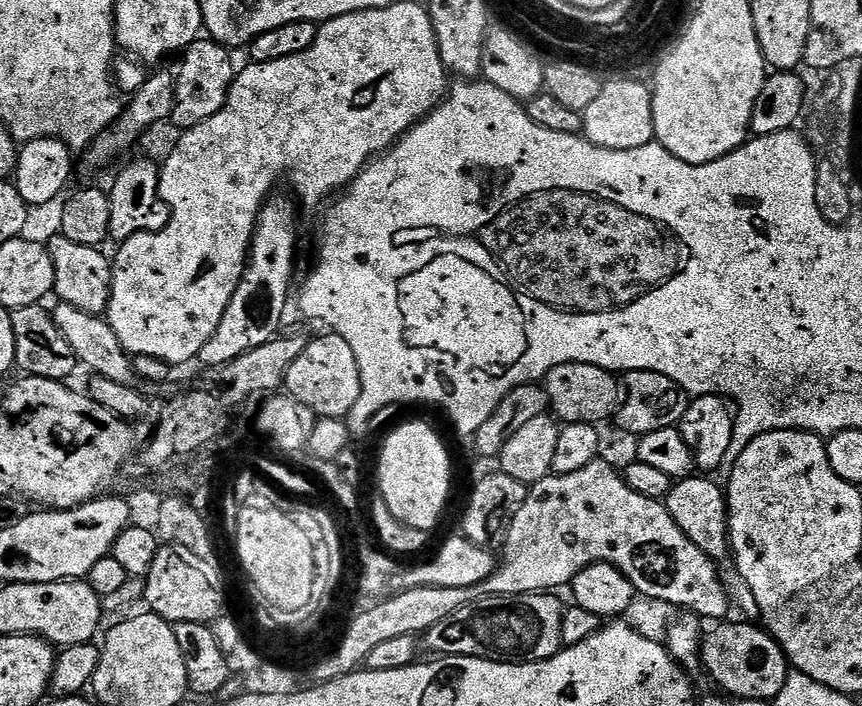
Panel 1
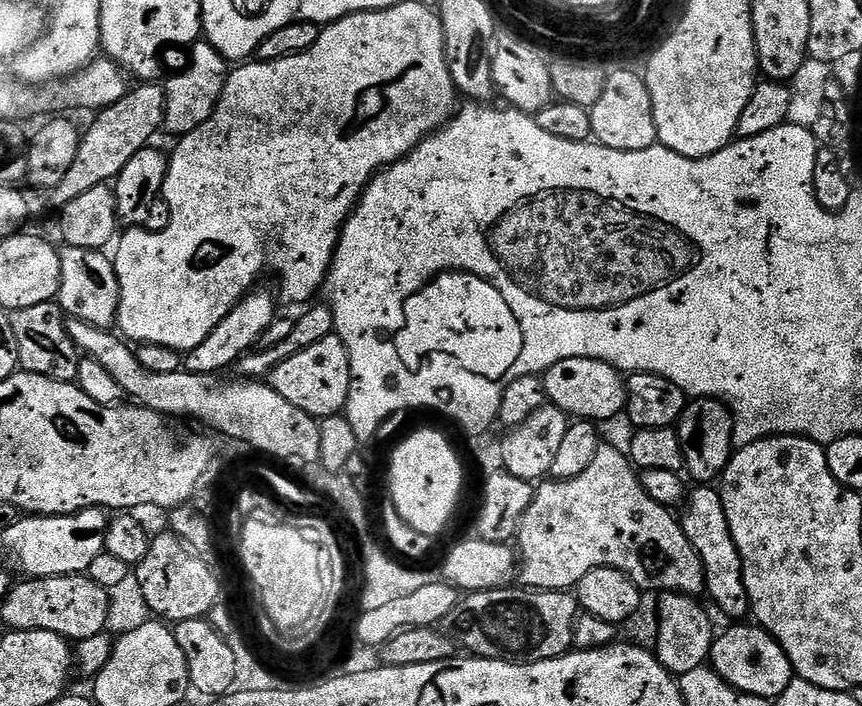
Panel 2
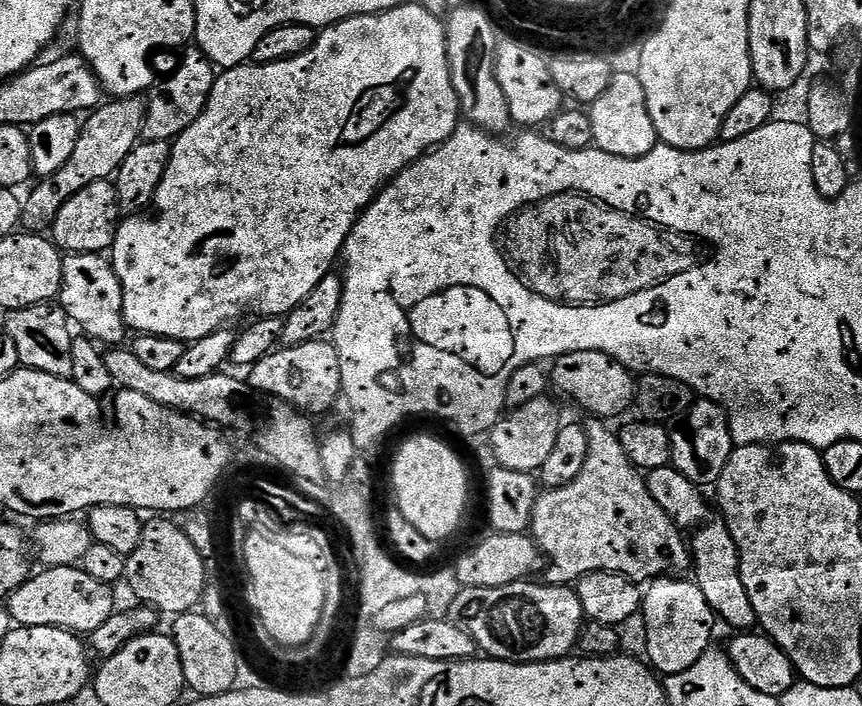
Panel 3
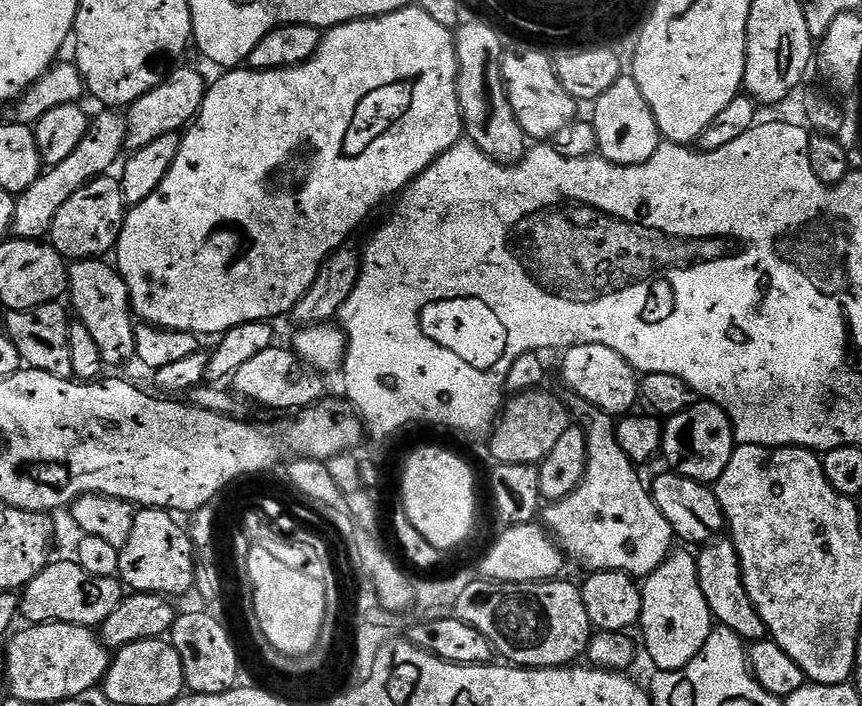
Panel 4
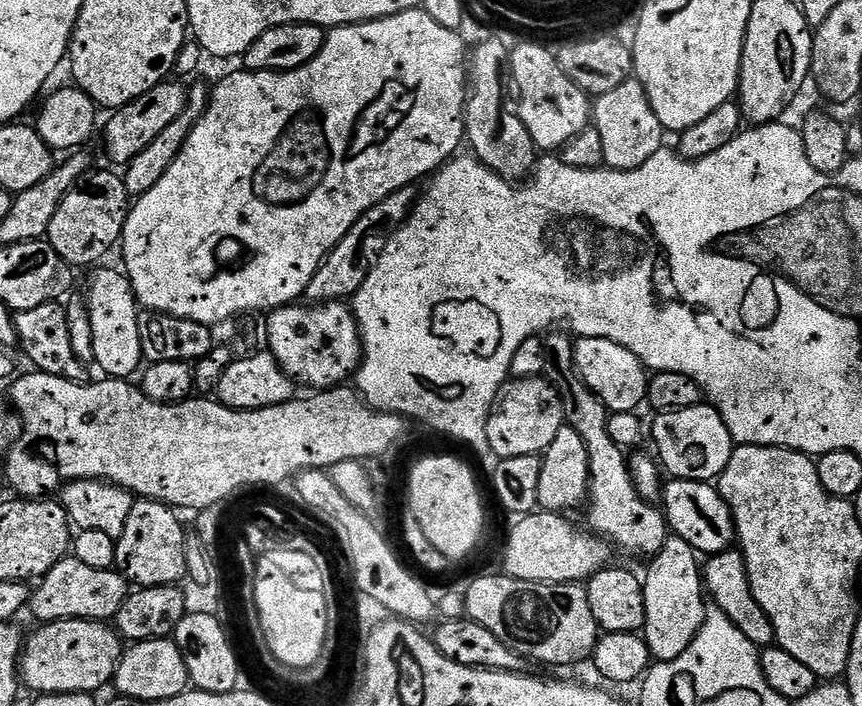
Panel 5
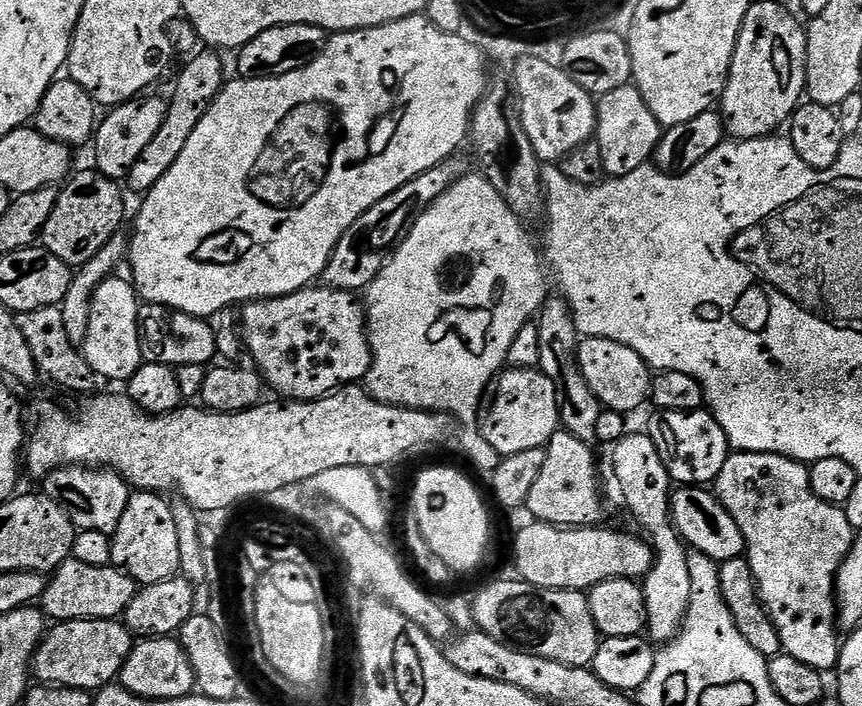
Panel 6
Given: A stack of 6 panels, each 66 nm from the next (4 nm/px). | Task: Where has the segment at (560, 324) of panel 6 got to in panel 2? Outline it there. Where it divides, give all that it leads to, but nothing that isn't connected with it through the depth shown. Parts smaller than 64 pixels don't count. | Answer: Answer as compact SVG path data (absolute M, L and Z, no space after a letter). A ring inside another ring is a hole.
M608 442L601 443L598 454L594 454L594 462L590 462L590 466L586 466L586 470L582 470L582 474L578 474L569 480L561 480L559 478L549 479L547 482L541 483L533 491L530 506L520 520L514 537L514 544L518 549L519 556L518 580L520 576L519 583L523 587L537 588L543 592L563 592L565 590L575 589L579 580L590 570L594 570L595 568L613 568L629 576L642 590L648 591L649 588L650 591L656 592L655 594L683 592L685 596L699 597L704 592L704 567L694 550L694 546L690 546L690 542L682 530L679 519L675 515L672 517L673 513L669 509L658 502L654 502L654 498L650 498L650 494L646 494L643 479L638 475L637 469L634 467L631 459L621 449L620 452L616 448L611 448Z

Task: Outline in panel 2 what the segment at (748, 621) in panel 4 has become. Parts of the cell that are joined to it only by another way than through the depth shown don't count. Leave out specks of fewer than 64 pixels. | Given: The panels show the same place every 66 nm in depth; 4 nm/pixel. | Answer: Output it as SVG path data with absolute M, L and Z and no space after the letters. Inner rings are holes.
M696 486L693 489L693 492L691 489L687 493L684 516L681 515L679 521L704 567L704 592L716 603L722 615L729 616L729 621L743 621L750 612L744 567L738 546L734 546L734 534L730 534L730 522L726 522L726 510L722 510L722 498L712 486Z

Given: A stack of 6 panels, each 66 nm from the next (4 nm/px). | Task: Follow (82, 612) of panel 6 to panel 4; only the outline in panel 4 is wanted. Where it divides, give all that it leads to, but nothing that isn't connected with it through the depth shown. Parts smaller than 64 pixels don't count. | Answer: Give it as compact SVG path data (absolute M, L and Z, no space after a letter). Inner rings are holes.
M57 559L31 580L20 596L20 616L29 625L34 624L77 624L95 629L120 605L122 584L115 576L98 578L76 563L75 559Z

